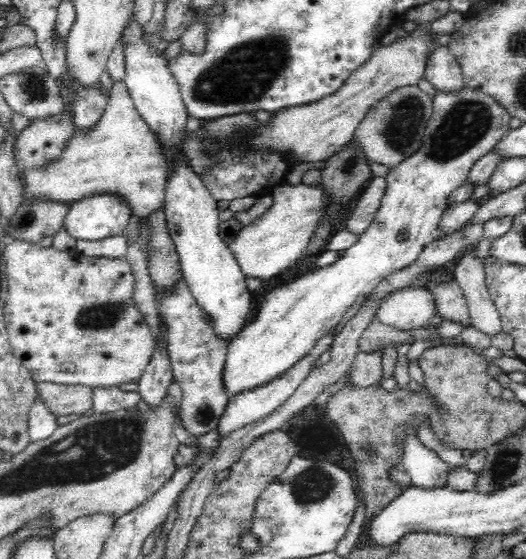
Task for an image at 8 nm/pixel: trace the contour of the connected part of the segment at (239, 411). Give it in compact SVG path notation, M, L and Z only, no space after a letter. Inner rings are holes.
M325 334L319 342L315 342L315 348L313 348L307 356L303 357L303 360L299 360L295 366L289 368L281 378L275 378L275 380L269 382L267 386L261 386L261 388L255 388L255 390L247 390L247 392L243 392L243 394L237 394L237 396L229 398L224 413L221 415L220 422L215 428L219 442L223 440L223 438L227 438L229 434L241 430L243 426L253 424L253 422L265 418L265 416L269 416L269 413L273 412L273 410L281 408L281 406L287 402L287 399L293 396L297 387L305 380L315 359L327 351L331 343L331 335Z

